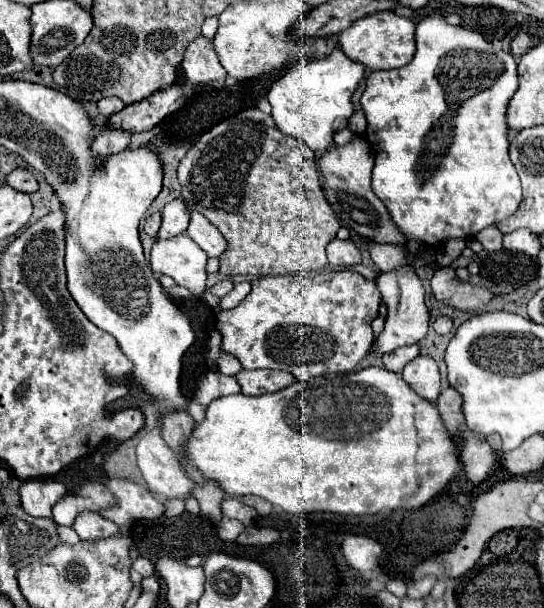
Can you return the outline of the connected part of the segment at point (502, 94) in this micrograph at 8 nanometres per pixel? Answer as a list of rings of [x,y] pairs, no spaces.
[[[428,16],[416,26],[416,54],[410,64],[398,68],[398,70],[384,70],[384,72],[370,72],[366,80],[366,90],[360,98],[360,104],[366,114],[366,140],[376,152],[374,158],[374,170],[372,170],[372,188],[374,194],[386,204],[388,214],[396,228],[402,232],[406,242],[420,242],[424,246],[436,248],[446,244],[452,238],[460,240],[470,240],[474,238],[480,230],[486,226],[498,224],[514,214],[514,210],[522,202],[522,188],[520,188],[520,178],[516,174],[514,164],[508,158],[508,124],[506,124],[506,112],[508,112],[508,102],[518,90],[518,72],[516,72],[516,60],[512,54],[506,52],[494,52],[492,44],[476,30],[468,30],[462,26],[450,26],[440,16]]]

